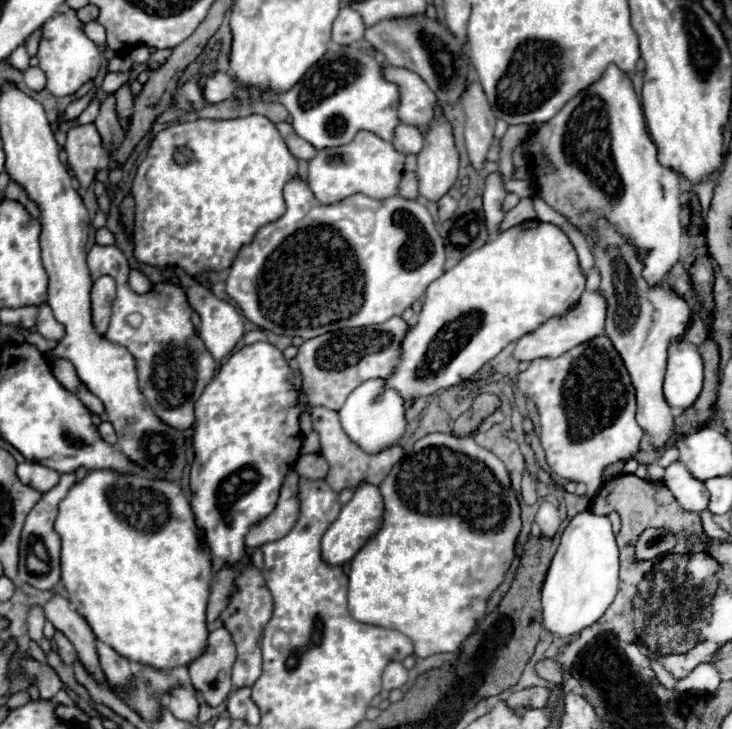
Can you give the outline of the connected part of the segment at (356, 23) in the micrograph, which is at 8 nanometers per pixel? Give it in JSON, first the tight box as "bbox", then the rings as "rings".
{"bbox":[332,6,364,46],"rings":[[[350,6],[342,8],[338,18],[334,20],[332,26],[332,40],[340,46],[348,46],[354,42],[360,42],[364,38],[364,22],[360,18],[360,14],[356,10],[352,10]]]}

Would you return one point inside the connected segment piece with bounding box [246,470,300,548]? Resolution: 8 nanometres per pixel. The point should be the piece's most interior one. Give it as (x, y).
(284, 516)

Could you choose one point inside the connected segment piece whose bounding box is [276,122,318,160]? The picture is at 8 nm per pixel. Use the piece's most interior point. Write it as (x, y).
(302, 150)

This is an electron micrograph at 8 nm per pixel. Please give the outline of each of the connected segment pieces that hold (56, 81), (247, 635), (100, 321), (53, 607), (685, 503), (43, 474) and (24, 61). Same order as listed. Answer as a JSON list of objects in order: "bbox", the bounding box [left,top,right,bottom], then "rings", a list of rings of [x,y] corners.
[{"bbox":[36,8,102,96],"rings":[[[64,8],[64,12],[56,14],[42,26],[42,40],[40,40],[40,48],[36,56],[40,60],[38,62],[40,70],[48,78],[46,90],[54,96],[76,94],[80,86],[94,80],[100,60],[102,60],[100,48],[84,34],[84,22],[78,20],[76,10],[72,8]]]},{"bbox":[220,566,274,688],"rings":[[[246,566],[238,580],[238,592],[230,598],[228,608],[220,614],[224,626],[228,628],[228,632],[234,638],[236,650],[238,650],[238,658],[236,664],[232,668],[232,684],[236,688],[244,688],[244,686],[254,686],[256,678],[260,678],[262,672],[262,652],[260,652],[260,638],[264,632],[264,626],[268,624],[268,620],[272,618],[272,610],[274,610],[274,602],[270,596],[270,590],[266,588],[266,582],[262,578],[262,572],[256,570],[254,566]]]},{"bbox":[92,276,116,336],"rings":[[[102,276],[92,286],[92,324],[100,336],[104,336],[108,322],[110,322],[110,310],[116,296],[116,282],[110,276]]]},{"bbox":[44,596,104,680],"rings":[[[52,596],[46,604],[44,604],[44,612],[46,618],[54,624],[56,630],[64,632],[66,638],[72,642],[72,646],[78,652],[80,662],[84,664],[84,668],[96,678],[102,680],[104,674],[100,670],[98,664],[98,654],[96,654],[96,636],[92,634],[88,622],[84,618],[80,618],[80,614],[76,614],[70,606],[70,602],[64,596]]]},{"bbox":[664,462,708,514],"rings":[[[680,462],[670,464],[666,468],[664,482],[672,490],[680,510],[700,514],[708,508],[708,490],[706,490],[706,486],[700,480],[696,480],[686,470],[684,464],[680,464]]]},{"bbox":[18,462,60,492],"rings":[[[22,462],[22,464],[18,464],[18,478],[20,478],[20,482],[24,482],[40,492],[48,492],[58,484],[60,474],[38,462]]]},{"bbox":[10,45,30,70],"rings":[[[24,45],[19,46],[12,52],[10,62],[18,70],[26,70],[30,66],[30,56],[28,56]]]}]

